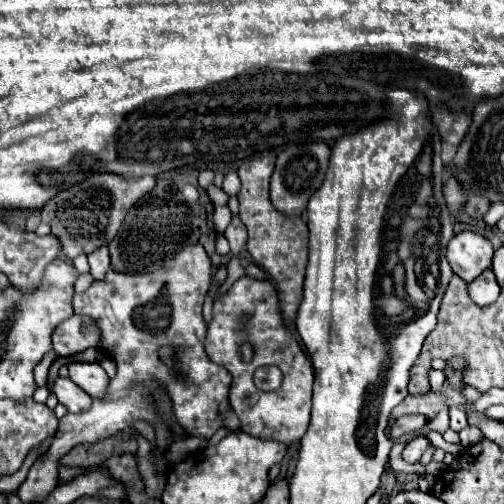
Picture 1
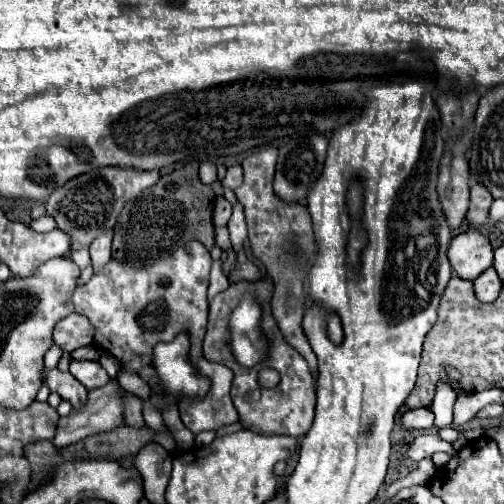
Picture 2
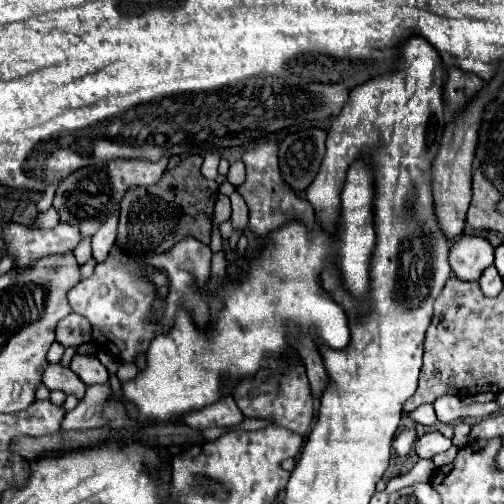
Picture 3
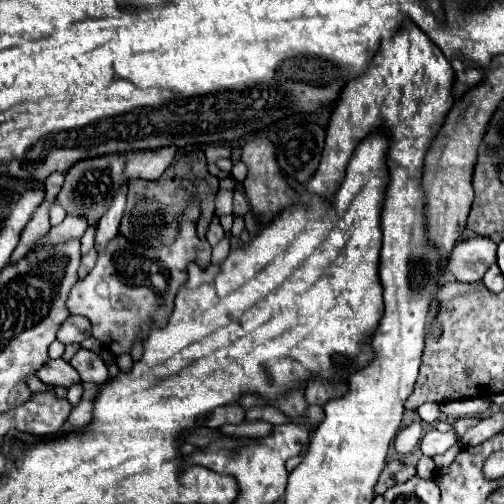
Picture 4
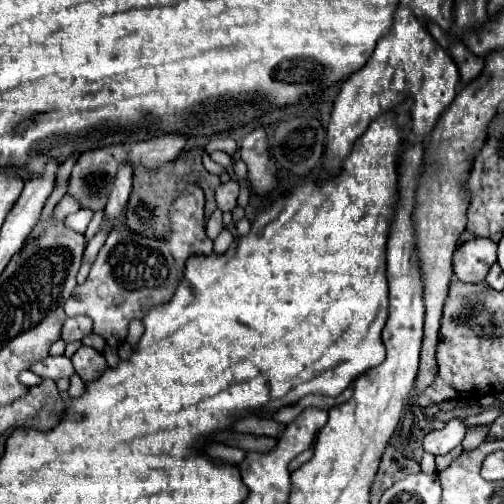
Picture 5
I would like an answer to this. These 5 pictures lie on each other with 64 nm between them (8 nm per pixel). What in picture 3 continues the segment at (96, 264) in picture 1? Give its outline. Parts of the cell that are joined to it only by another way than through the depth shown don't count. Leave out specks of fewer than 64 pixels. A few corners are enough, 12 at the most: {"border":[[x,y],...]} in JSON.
{"border":[[120,208],[92,236],[92,256],[104,260],[116,242]]}

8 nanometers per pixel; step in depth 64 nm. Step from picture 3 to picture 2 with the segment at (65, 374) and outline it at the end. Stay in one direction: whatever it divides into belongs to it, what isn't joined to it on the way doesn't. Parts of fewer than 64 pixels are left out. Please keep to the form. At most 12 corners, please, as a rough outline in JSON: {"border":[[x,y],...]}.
{"border":[[48,370],[44,384],[80,408],[88,390],[70,372]]}

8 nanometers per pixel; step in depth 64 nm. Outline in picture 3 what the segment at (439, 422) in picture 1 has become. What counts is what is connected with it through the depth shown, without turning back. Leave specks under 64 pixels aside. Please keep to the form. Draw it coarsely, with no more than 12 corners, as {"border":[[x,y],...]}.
{"border":[[444,396],[434,402],[438,420],[454,424],[464,418],[486,418],[496,402],[462,404]]}

